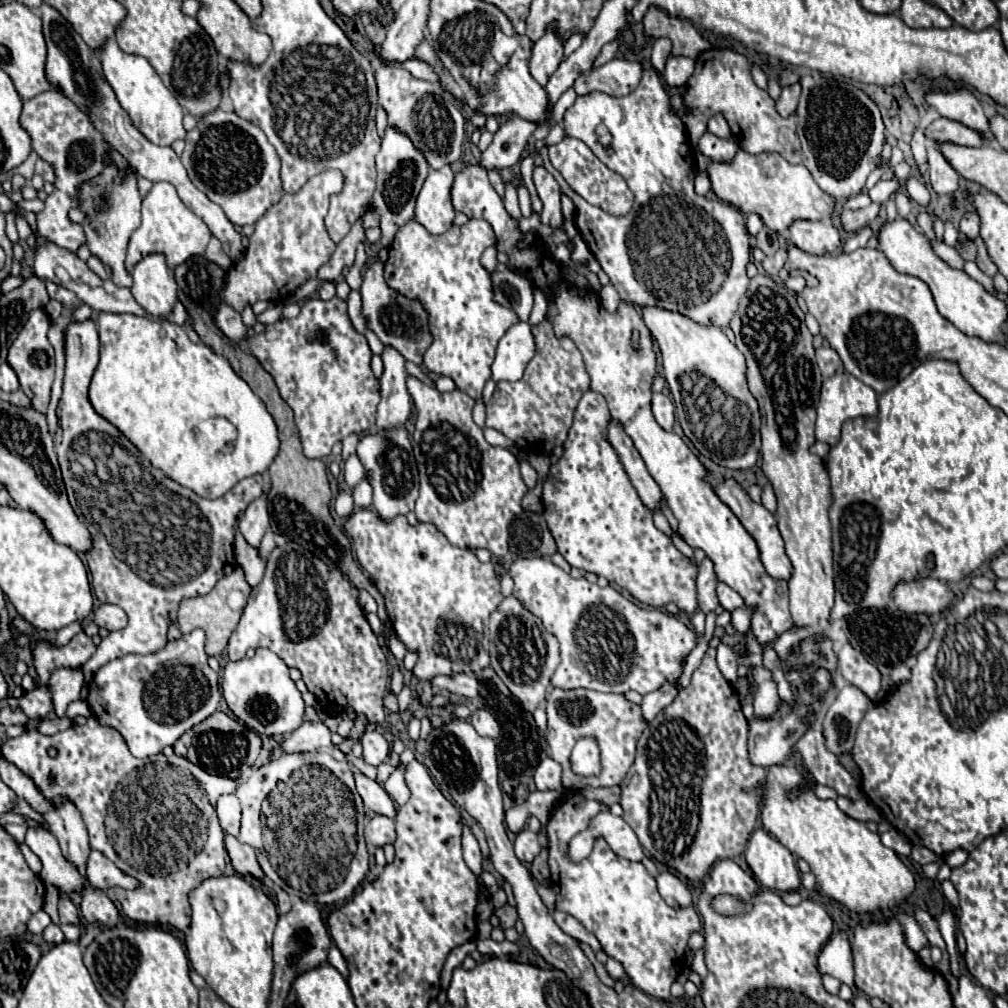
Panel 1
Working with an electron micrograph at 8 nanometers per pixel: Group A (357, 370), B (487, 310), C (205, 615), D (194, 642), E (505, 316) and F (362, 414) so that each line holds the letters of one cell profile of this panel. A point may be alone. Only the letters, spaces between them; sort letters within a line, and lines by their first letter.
A F
B E
C
D

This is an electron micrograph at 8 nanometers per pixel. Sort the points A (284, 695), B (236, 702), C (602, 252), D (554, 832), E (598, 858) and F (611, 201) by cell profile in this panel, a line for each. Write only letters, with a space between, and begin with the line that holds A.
A B
C
D E
F

